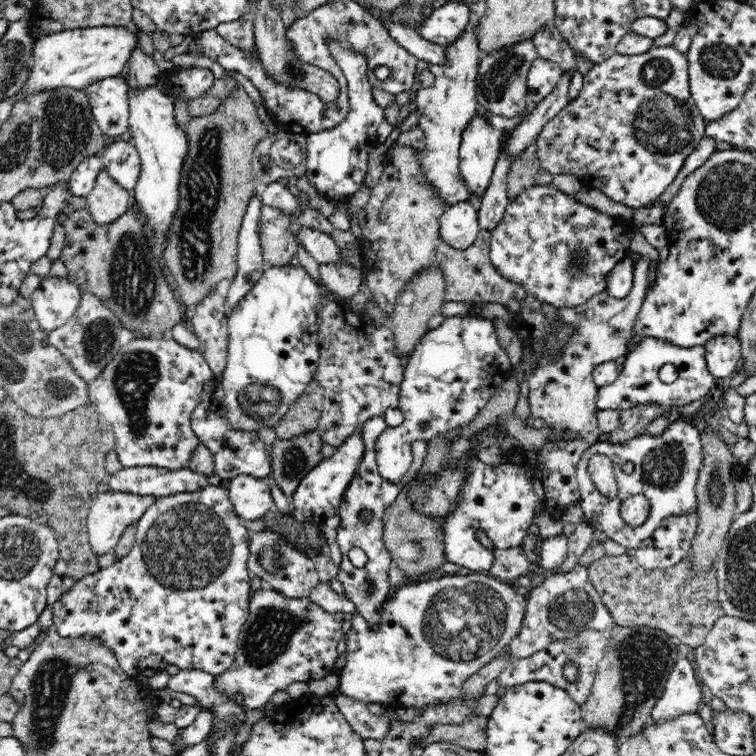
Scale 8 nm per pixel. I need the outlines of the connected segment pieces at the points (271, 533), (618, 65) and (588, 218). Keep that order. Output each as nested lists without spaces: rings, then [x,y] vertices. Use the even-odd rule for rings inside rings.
[[[268,526],[249,536],[249,556],[245,566],[250,578],[261,580],[263,588],[279,592],[290,599],[309,598],[311,590],[320,583],[314,559],[298,551],[287,538]]]
[[[673,45],[654,47],[652,50],[644,52],[644,54],[636,56],[615,54],[605,62],[595,64],[594,68],[583,78],[584,82],[580,96],[574,102],[569,102],[566,108],[562,108],[562,112],[558,112],[557,116],[544,126],[542,133],[536,138],[537,155],[540,157],[541,166],[544,170],[551,172],[552,175],[572,174],[580,180],[583,188],[601,190],[612,202],[617,202],[634,211],[652,206],[664,194],[666,188],[676,180],[676,175],[680,172],[684,159],[698,146],[698,142],[702,140],[705,134],[706,121],[700,117],[699,110],[689,91],[689,63],[687,57]]]
[[[536,184],[506,205],[500,222],[491,230],[489,255],[496,272],[508,281],[522,283],[540,302],[548,302],[554,308],[572,308],[584,304],[594,294],[604,292],[608,273],[628,256],[626,235],[630,232],[631,227],[622,217],[606,216],[588,208],[551,184]]]

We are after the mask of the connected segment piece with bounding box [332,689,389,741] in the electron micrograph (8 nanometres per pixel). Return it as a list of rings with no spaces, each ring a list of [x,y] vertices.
[[[335,690],[332,695],[334,704],[364,741],[366,739],[382,740],[389,727],[388,717],[376,715],[366,708],[366,703],[352,699],[340,690]]]

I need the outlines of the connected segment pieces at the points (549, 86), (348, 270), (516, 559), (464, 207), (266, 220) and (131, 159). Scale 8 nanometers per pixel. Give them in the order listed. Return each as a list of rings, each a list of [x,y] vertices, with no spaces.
[[[539,57],[527,72],[528,100],[538,103],[544,100],[554,90],[562,73],[558,64]]]
[[[320,265],[319,278],[327,288],[340,300],[352,300],[358,292],[364,280],[361,268],[352,265]]]
[[[522,547],[496,550],[489,574],[502,582],[515,584],[519,577],[527,574],[528,566],[530,563]]]
[[[470,200],[448,205],[439,218],[439,229],[440,236],[450,246],[458,250],[470,248],[482,229],[478,209]]]
[[[262,206],[256,232],[266,268],[293,262],[297,242],[288,225],[290,219],[278,209]]]
[[[114,141],[105,148],[101,157],[110,177],[133,192],[140,178],[141,160],[132,141]]]

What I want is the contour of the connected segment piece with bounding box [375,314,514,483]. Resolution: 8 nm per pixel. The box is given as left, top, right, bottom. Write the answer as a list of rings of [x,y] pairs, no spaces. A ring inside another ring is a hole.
[[[454,315],[418,341],[409,354],[400,386],[399,409],[404,415],[403,423],[396,427],[386,426],[376,438],[375,461],[379,474],[390,483],[400,483],[413,466],[412,444],[414,441],[427,442],[436,435],[450,435],[467,425],[481,408],[484,408],[498,387],[514,373],[506,352],[498,343],[498,334],[493,319],[479,315]]]

